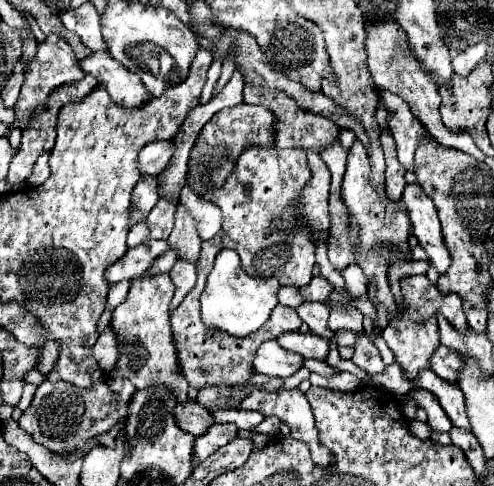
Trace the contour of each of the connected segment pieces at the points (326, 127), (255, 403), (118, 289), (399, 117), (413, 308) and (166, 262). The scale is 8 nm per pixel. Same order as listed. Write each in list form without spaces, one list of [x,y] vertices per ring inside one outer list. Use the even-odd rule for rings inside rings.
[[[250,82],[244,84],[244,102],[246,104],[262,104],[264,108],[272,110],[278,118],[278,122],[286,126],[276,126],[276,148],[302,148],[302,150],[312,150],[318,152],[322,146],[328,146],[338,138],[338,126],[334,124],[332,118],[312,114],[308,110],[302,110],[298,106],[298,100],[286,96],[280,90],[268,88],[268,86],[254,86]]]
[[[254,388],[250,396],[246,396],[238,410],[258,410],[262,412],[264,416],[276,416],[280,418],[284,424],[290,426],[290,434],[306,444],[310,444],[310,452],[312,452],[312,460],[318,464],[318,466],[330,466],[334,462],[334,456],[324,448],[320,446],[318,442],[318,432],[314,428],[314,416],[312,416],[312,410],[310,410],[310,404],[304,396],[304,392],[300,392],[300,388],[292,388],[292,390],[278,390],[278,392],[266,392],[264,388]]]
[[[122,280],[118,284],[112,284],[110,292],[108,292],[108,306],[106,306],[106,310],[114,310],[116,306],[120,306],[124,302],[124,298],[126,298],[126,290],[128,290],[126,280]]]
[[[378,90],[378,94],[388,110],[388,130],[396,140],[398,160],[406,170],[414,170],[412,162],[414,162],[414,152],[418,148],[418,138],[426,130],[400,96],[390,94],[386,90]]]
[[[406,276],[400,280],[400,288],[404,306],[414,322],[422,322],[440,312],[452,326],[460,330],[468,326],[460,298],[456,294],[440,294],[426,276]]]
[[[168,250],[163,255],[156,258],[154,264],[150,266],[152,274],[169,273],[177,260],[177,254],[173,250]]]

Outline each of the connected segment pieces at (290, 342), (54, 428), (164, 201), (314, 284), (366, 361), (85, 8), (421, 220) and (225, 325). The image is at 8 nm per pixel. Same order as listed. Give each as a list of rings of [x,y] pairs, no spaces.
[[[300,331],[284,332],[276,338],[276,342],[290,352],[300,354],[302,358],[318,358],[324,360],[328,356],[328,340],[312,334],[308,331],[302,334]]]
[[[46,382],[38,386],[32,404],[18,422],[38,444],[52,452],[84,452],[90,438],[108,432],[122,418],[126,418],[126,406],[134,392],[136,388],[130,382],[124,382],[122,392],[112,392],[104,382],[96,382],[92,390],[80,390],[68,382]]]
[[[164,196],[158,200],[158,204],[148,214],[148,226],[150,226],[150,238],[168,238],[174,226],[174,212],[178,206],[178,196]]]
[[[313,277],[311,282],[302,287],[302,296],[304,300],[316,300],[316,302],[326,302],[330,292],[330,284],[322,277]]]
[[[366,330],[356,334],[352,362],[358,368],[362,368],[366,374],[380,374],[380,370],[384,370],[384,362],[382,362],[380,354],[378,354],[378,348],[372,344]]]
[[[86,2],[76,10],[60,12],[60,20],[70,32],[78,34],[90,50],[106,50],[100,34],[100,16],[92,2]]]
[[[408,184],[404,188],[404,202],[410,212],[412,234],[418,238],[418,244],[426,250],[430,264],[440,274],[444,274],[450,266],[450,254],[444,246],[434,202],[424,194],[424,190],[418,184]]]
[[[220,250],[220,254],[216,256],[214,270],[210,272],[206,288],[200,296],[202,322],[210,328],[220,328],[238,338],[250,336],[270,318],[270,312],[278,304],[278,296],[276,296],[278,290],[280,290],[280,282],[274,276],[250,278],[242,270],[240,258],[234,250]]]

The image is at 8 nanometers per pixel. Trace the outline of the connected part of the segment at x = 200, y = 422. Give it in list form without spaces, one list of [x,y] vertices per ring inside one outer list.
[[[186,400],[186,404],[176,406],[174,414],[176,414],[176,422],[180,424],[180,428],[190,432],[192,436],[202,436],[212,424],[210,412],[204,410],[200,402],[194,402],[194,400]]]

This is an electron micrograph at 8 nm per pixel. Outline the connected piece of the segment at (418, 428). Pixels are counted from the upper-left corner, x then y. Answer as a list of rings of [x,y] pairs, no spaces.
[[[412,420],[412,422],[410,422],[410,430],[412,430],[412,434],[414,434],[416,438],[420,438],[420,440],[430,438],[430,434],[432,434],[432,428],[430,428],[426,422],[420,422],[420,420]]]

